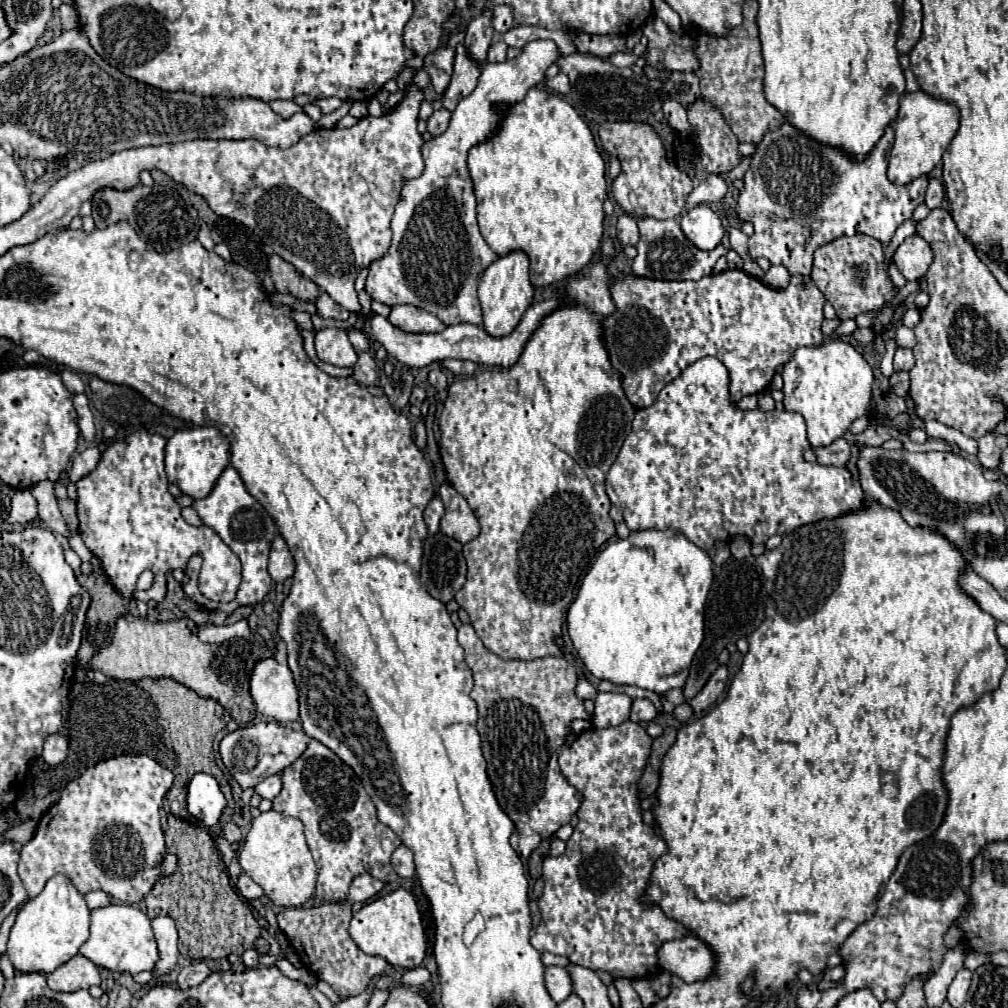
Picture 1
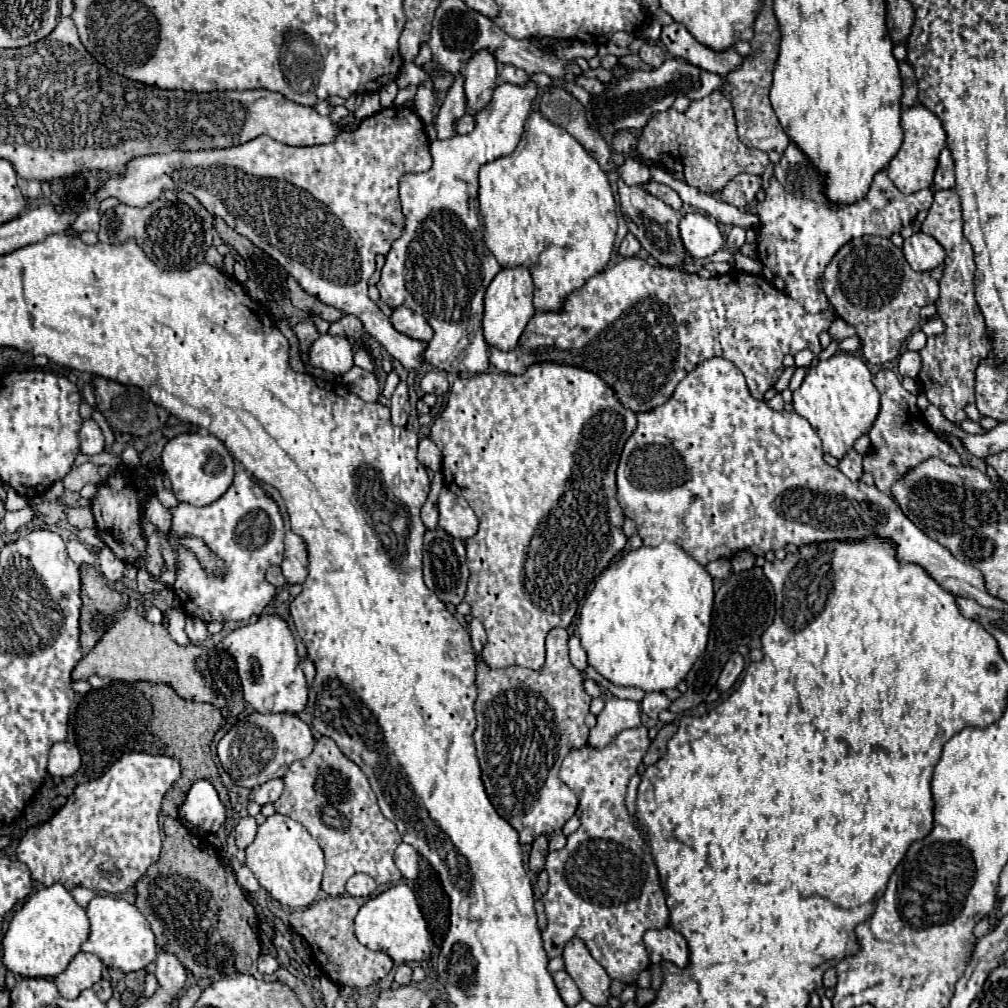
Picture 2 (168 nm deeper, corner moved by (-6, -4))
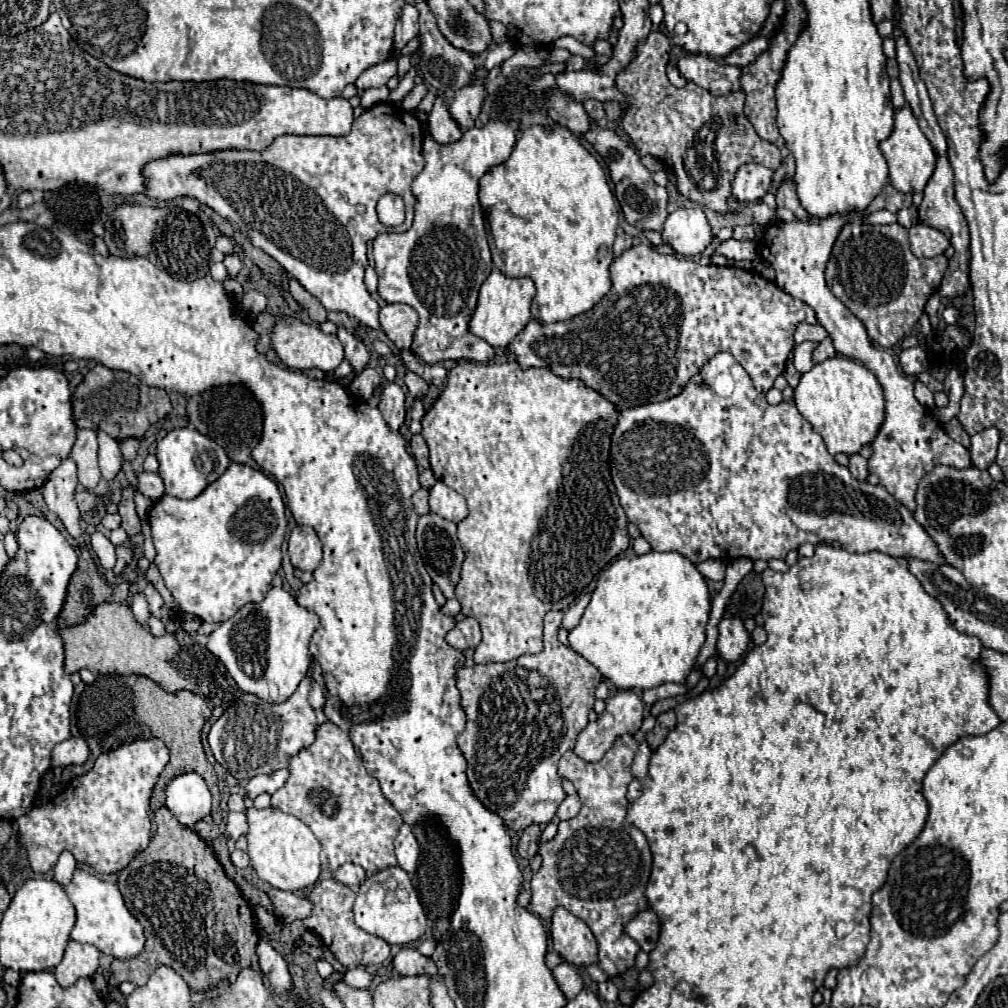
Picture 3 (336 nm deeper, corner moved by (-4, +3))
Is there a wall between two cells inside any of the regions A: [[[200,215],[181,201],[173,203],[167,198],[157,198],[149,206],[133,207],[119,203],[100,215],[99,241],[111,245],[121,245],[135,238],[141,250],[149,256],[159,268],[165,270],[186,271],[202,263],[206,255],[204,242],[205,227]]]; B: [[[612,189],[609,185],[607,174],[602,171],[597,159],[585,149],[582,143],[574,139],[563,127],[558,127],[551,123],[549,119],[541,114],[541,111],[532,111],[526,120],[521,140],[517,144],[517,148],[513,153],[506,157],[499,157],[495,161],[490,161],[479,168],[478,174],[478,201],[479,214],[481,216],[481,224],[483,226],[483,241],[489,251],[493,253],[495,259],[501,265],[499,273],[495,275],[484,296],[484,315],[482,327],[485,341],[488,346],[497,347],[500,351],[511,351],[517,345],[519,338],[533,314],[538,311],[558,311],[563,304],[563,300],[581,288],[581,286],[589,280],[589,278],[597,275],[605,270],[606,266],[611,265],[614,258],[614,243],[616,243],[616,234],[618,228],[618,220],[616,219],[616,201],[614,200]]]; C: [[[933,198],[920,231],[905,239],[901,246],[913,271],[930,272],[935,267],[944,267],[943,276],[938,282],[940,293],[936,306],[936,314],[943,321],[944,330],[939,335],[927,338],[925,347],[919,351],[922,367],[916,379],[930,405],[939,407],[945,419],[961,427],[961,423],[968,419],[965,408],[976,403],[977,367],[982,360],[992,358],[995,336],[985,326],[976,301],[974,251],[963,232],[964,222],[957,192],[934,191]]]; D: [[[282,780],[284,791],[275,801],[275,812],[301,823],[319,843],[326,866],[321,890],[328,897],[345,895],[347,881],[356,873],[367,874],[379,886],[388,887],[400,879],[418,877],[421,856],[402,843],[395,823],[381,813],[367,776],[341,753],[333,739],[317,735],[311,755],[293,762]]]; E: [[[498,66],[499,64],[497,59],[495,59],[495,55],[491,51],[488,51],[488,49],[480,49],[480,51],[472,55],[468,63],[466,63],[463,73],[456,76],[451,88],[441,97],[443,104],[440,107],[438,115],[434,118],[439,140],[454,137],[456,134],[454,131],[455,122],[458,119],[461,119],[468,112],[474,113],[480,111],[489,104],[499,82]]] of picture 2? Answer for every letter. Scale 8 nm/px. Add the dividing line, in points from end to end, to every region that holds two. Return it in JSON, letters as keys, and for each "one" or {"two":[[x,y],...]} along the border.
{"A":"one","B":{"two":[[502,268],[520,265],[530,272],[533,284],[532,305],[536,309]]},"C":{"two":[[920,231],[930,234],[944,251],[945,256],[942,265]]},"D":{"two":[[401,841],[393,851],[393,862],[404,877]]},"E":{"two":[[463,73],[464,95],[469,111]]}}

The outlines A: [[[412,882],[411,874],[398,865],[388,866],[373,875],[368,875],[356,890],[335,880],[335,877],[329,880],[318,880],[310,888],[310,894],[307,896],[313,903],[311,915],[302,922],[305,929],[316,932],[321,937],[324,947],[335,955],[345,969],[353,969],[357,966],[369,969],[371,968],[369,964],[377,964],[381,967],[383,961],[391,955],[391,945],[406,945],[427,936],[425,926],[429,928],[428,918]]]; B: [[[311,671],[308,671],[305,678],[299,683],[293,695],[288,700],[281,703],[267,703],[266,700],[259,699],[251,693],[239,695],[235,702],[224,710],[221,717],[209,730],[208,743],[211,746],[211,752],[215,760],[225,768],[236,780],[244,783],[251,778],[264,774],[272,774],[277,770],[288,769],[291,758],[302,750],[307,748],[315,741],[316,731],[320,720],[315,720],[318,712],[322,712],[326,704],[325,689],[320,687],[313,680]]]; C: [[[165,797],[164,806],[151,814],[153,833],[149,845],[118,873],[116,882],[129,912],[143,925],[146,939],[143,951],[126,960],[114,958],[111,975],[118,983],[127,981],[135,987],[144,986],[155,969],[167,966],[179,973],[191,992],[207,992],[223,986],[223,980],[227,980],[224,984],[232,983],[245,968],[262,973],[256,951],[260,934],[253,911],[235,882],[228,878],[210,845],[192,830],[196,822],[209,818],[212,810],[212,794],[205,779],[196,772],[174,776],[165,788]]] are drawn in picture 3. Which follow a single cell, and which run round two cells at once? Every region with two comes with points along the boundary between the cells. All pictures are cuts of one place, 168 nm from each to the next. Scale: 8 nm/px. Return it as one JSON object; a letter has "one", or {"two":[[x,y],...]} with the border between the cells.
{"A":{"two":[[356,889],[352,907],[354,921],[368,933],[382,937],[390,945]]},"B":{"two":[[314,681],[308,692],[308,702],[317,712]]},"C":{"two":[[164,804],[181,823],[191,828]]}}

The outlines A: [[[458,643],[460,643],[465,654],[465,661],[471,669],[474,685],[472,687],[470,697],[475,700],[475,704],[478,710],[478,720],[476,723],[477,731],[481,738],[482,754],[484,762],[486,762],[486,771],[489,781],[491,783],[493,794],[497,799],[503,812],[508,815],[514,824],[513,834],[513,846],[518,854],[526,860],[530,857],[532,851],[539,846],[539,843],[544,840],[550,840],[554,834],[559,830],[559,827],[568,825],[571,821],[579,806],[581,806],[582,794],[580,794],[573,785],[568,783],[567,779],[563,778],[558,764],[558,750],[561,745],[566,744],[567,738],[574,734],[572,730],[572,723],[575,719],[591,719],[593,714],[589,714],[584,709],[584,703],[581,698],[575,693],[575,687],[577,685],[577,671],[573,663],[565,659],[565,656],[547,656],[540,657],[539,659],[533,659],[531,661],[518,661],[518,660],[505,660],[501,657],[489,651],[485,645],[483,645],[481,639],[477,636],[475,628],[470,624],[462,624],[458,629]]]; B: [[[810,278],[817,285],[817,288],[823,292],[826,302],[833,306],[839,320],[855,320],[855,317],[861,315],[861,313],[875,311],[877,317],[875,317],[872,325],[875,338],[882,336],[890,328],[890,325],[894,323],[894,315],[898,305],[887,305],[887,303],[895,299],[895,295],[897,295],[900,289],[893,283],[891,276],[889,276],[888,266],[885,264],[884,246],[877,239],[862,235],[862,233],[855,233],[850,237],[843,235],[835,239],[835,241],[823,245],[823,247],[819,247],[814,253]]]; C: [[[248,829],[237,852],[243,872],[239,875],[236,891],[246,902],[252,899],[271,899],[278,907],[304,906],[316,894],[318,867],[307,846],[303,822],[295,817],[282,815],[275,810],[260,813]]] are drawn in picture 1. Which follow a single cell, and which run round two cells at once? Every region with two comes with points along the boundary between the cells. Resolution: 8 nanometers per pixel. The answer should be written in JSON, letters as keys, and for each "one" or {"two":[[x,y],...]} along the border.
{"A":"one","B":"one","C":{"two":[[243,872],[263,891],[264,896]]}}

